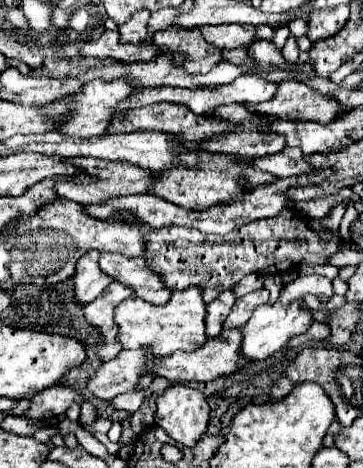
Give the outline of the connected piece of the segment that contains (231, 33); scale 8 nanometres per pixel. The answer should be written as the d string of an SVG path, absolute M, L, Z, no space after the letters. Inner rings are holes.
M219 24L219 26L199 26L203 38L217 48L239 48L255 40L255 26L247 24Z

